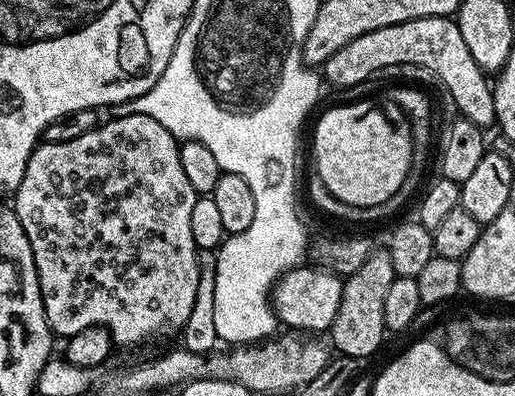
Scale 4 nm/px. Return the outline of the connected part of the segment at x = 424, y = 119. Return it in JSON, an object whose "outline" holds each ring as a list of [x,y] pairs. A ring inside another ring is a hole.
{"outline":[[[396,84],[391,88],[390,100],[404,113],[408,121],[408,127],[412,133],[412,166],[406,172],[406,180],[398,187],[398,192],[390,196],[387,200],[382,200],[382,204],[373,206],[347,206],[337,200],[333,194],[322,184],[318,177],[309,177],[308,194],[312,197],[312,202],[324,214],[329,214],[332,218],[345,218],[348,222],[384,222],[387,218],[392,218],[412,197],[417,197],[421,189],[420,181],[424,178],[424,161],[428,158],[428,149],[432,146],[432,102],[423,94],[421,87],[416,84]],[[416,189],[417,194],[416,194]],[[416,194],[416,195],[415,195]]]}

